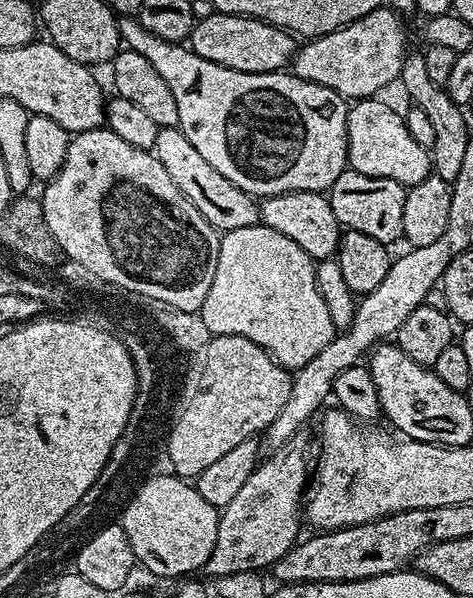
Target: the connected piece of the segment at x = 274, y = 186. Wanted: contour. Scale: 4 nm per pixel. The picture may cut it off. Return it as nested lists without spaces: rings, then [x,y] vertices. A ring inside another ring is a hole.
[[[122,17],[118,21],[118,37],[125,50],[135,51],[145,57],[164,77],[172,97],[176,97],[178,130],[192,141],[192,149],[224,173],[232,185],[244,189],[255,197],[292,193],[293,191],[329,192],[330,186],[348,170],[348,113],[347,100],[340,93],[324,85],[316,85],[285,70],[248,73],[216,65],[200,57],[189,46],[164,41],[156,33],[148,33],[137,17]]]

